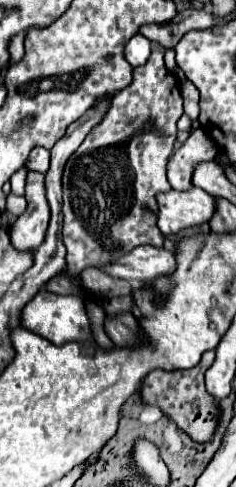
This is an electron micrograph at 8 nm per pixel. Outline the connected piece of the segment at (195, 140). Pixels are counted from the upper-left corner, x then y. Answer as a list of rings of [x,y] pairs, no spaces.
[[[197,128],[197,132],[193,132],[187,142],[181,146],[181,150],[177,150],[171,158],[169,158],[169,166],[167,166],[167,178],[171,188],[175,190],[189,190],[191,184],[191,176],[193,170],[199,162],[209,162],[213,160],[217,154],[215,142],[209,138],[207,132],[203,132],[201,128]]]

